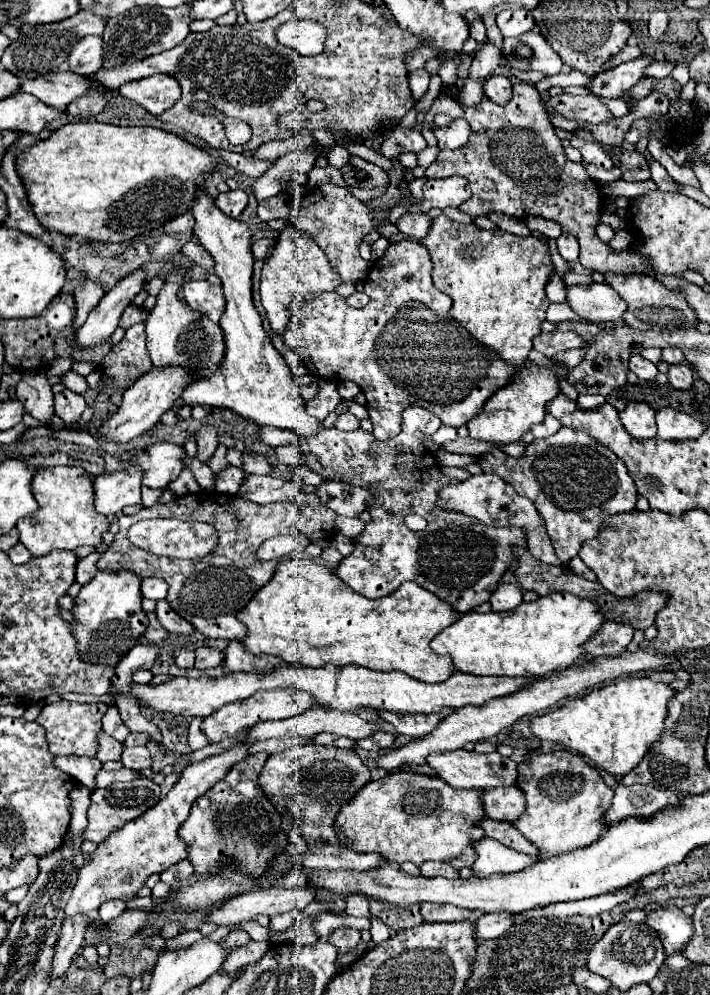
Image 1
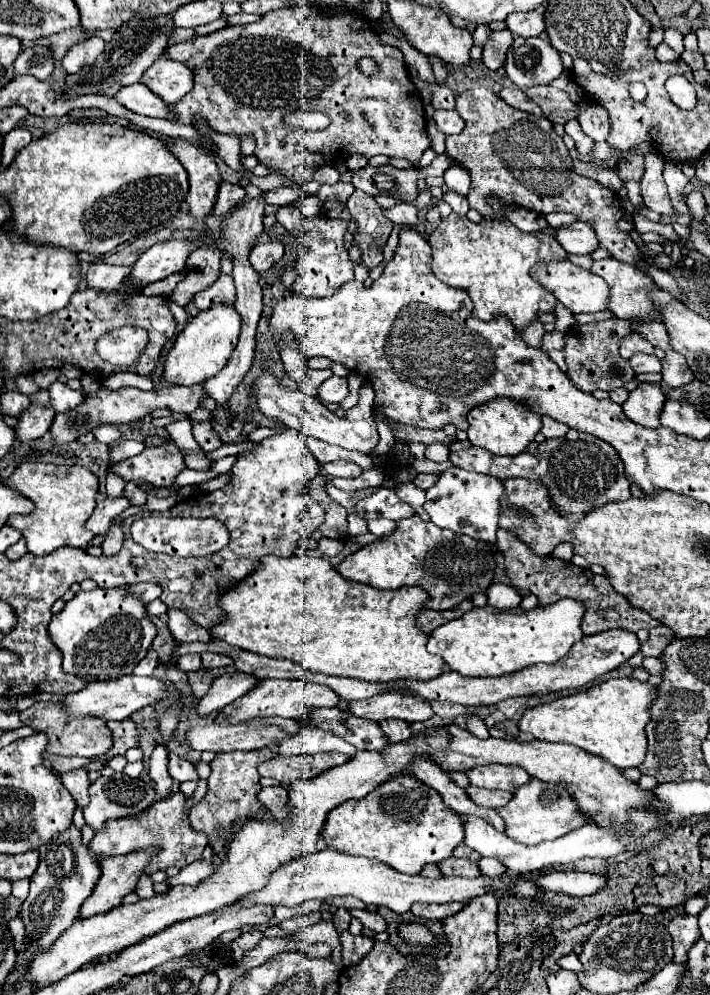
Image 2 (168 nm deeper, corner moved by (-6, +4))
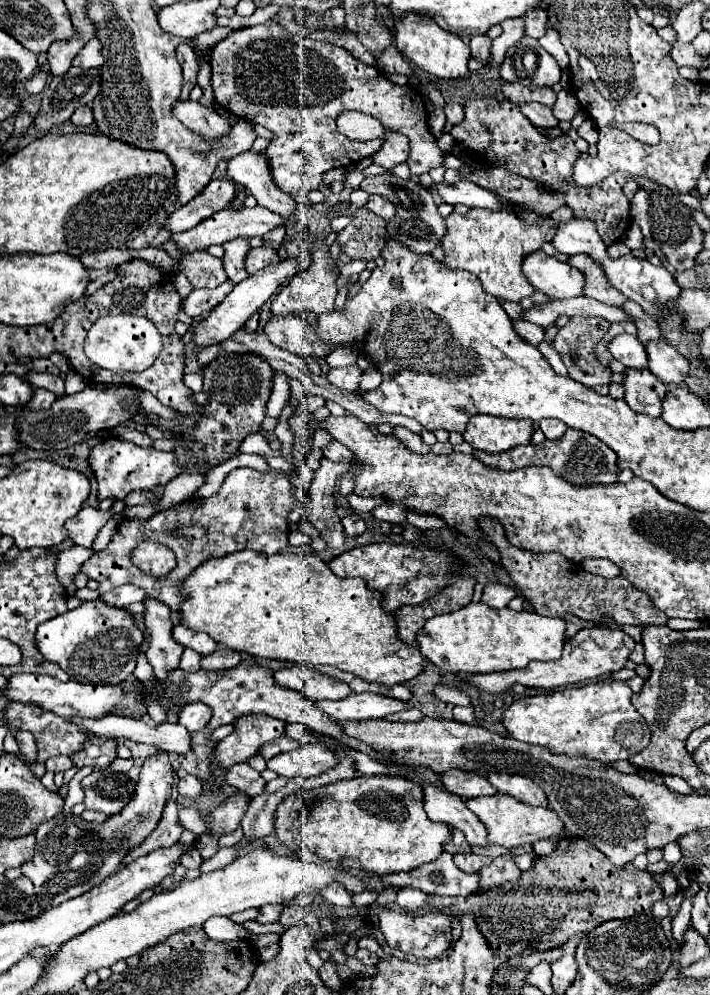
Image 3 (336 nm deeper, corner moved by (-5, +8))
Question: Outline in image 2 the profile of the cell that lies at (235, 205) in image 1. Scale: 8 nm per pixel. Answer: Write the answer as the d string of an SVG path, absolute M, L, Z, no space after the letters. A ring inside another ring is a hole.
M220 183L220 191L218 191L218 201L214 205L214 215L226 215L230 213L230 209L236 209L242 201L244 201L246 193L240 185L232 185L232 183Z

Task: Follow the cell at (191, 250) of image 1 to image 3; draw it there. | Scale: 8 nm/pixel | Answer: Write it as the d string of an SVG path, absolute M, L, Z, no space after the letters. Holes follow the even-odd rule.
M207 251L187 253L179 261L179 271L183 271L187 275L187 279L193 283L193 287L201 287L201 289L213 289L227 281L221 259L209 255Z

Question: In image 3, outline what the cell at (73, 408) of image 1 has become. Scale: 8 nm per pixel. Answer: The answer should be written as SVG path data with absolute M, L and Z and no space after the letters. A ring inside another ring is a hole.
M29 371L25 377L27 377L27 381L29 381L33 387L43 387L43 389L47 389L47 391L53 391L53 393L59 393L59 395L63 395L63 393L65 393L63 379L61 379L61 377L57 377L57 375Z

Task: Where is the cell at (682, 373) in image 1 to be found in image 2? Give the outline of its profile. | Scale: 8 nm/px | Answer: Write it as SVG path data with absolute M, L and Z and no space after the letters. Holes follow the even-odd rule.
M670 351L662 359L662 379L668 387L674 389L674 387L688 385L694 379L694 375L692 375L690 367L686 365L686 359L680 353Z

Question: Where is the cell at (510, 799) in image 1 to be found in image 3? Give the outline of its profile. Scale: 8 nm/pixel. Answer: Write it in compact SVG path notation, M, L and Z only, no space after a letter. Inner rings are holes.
M449 769L445 773L441 773L441 781L445 785L445 789L449 789L451 793L457 793L465 799L471 797L483 797L483 795L493 795L497 793L489 781L481 775L477 775L475 771L465 771L465 769Z

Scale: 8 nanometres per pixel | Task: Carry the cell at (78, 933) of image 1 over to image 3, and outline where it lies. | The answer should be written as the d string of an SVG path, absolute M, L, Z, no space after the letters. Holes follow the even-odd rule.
M167 801L161 825L157 825L157 829L125 857L123 865L127 865L129 861L135 861L137 857L141 857L141 855L145 855L145 853L149 853L153 849L161 849L161 847L169 847L169 845L177 843L181 833L183 833L183 825L181 825L181 821L177 817L177 811L179 811L179 805L175 801Z

